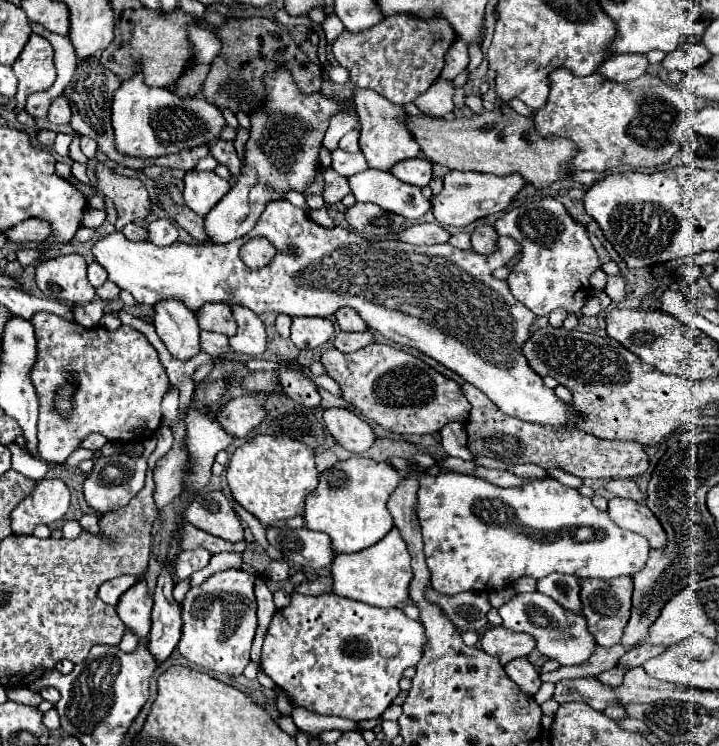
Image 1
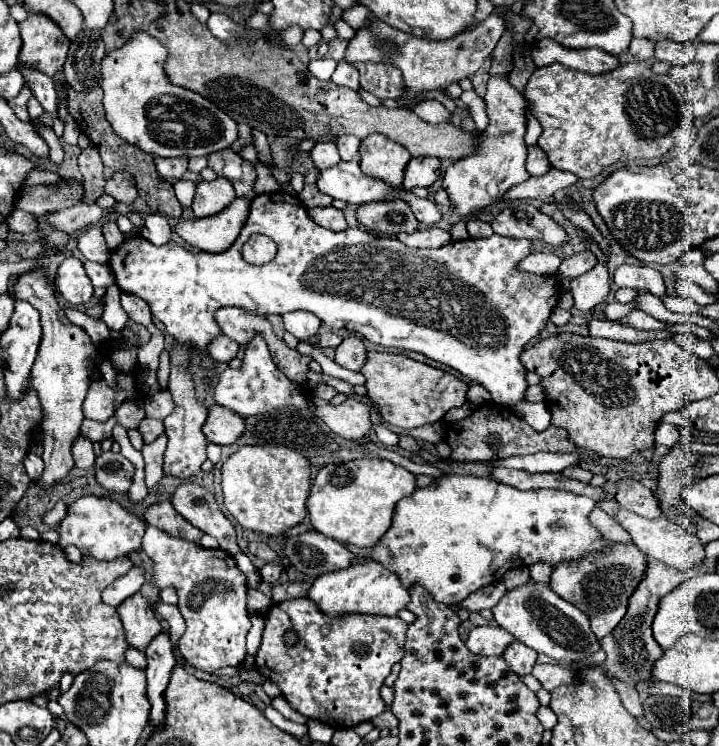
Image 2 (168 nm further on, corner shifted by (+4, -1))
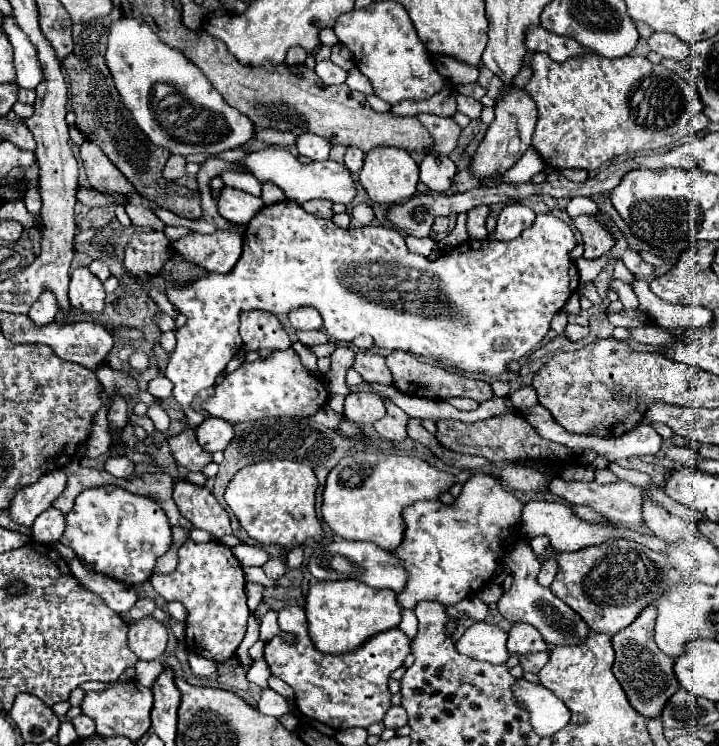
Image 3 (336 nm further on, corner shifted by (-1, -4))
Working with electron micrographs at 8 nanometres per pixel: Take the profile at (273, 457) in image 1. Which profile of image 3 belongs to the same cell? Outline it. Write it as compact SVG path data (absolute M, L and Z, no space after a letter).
M268 460L244 466L228 484L224 500L240 526L258 544L282 544L292 550L308 538L320 540L322 528L314 508L318 480L310 466L292 460Z

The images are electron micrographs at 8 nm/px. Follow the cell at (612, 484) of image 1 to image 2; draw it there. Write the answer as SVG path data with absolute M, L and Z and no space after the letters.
M631 477L619 481L619 487L615 491L615 501L623 509L637 513L641 517L647 517L647 519L657 519L663 515L655 493L651 489L647 489L641 481L631 479Z

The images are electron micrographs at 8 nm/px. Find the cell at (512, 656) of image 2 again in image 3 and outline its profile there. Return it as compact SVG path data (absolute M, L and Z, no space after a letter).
M512 624L508 632L508 652L510 658L506 664L510 669L520 666L520 658L532 652L548 652L548 644L542 640L540 632L528 624Z

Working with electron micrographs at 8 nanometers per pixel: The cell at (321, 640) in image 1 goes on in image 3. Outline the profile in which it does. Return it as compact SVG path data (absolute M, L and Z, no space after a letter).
M284 606L278 610L278 624L282 632L296 632L298 642L296 646L288 646L280 636L274 636L266 644L266 662L272 670L272 676L292 686L296 694L296 708L304 716L334 730L346 730L354 726L368 728L384 718L392 696L388 692L390 674L400 668L404 658L410 654L410 638L400 628L378 632L378 636L366 640L362 648L346 652L346 656L322 656L322 652L314 652L314 644L310 644L304 608Z

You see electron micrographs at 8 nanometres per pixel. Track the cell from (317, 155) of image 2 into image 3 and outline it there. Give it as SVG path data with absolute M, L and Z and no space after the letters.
M302 134L296 140L296 150L298 154L310 158L310 160L328 160L330 156L330 144L326 140L322 140L316 134Z

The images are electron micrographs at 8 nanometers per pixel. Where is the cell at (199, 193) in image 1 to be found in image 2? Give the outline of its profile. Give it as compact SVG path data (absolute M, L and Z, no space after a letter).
M217 177L215 181L201 181L197 185L193 213L195 217L211 217L221 213L237 199L231 181Z

